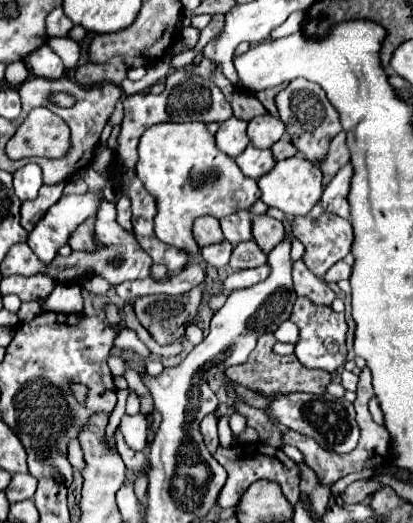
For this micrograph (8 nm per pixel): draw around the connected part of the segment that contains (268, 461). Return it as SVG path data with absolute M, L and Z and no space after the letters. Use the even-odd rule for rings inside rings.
M259 441L257 443L239 443L239 445L235 445L235 449L217 449L217 453L213 457L223 465L223 469L229 475L227 483L225 483L221 495L219 495L219 501L217 501L219 507L233 507L233 505L236 505L251 483L255 483L259 479L269 479L269 481L279 483L285 497L293 505L297 503L297 499L301 495L299 493L299 467L281 449L263 445Z

